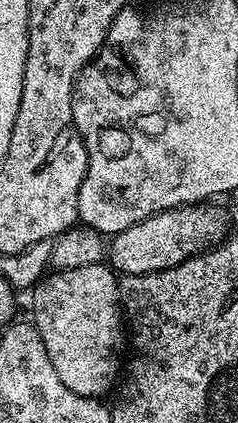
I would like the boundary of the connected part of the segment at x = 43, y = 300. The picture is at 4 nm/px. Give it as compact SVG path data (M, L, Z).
M104 262L90 266L74 266L70 270L52 270L35 284L30 295L31 323L35 324L38 334L42 334L46 354L50 354L54 370L58 370L58 378L62 378L63 384L70 386L70 390L74 390L74 394L79 396L100 398L103 397L103 392L111 393L122 372L120 351L123 348L125 351L126 348L126 324L122 319L120 281L117 273Z

